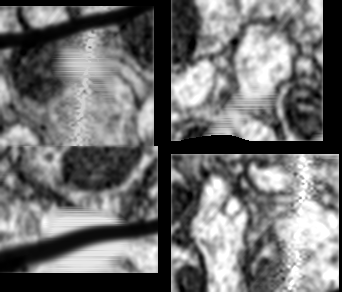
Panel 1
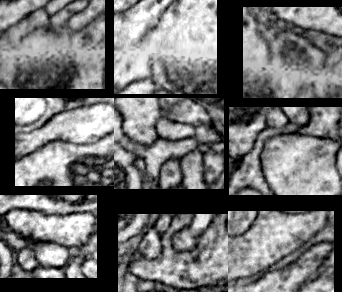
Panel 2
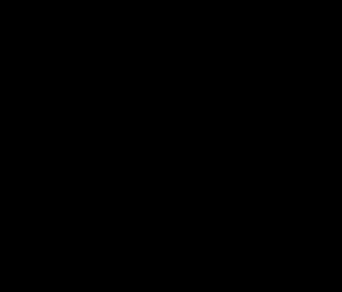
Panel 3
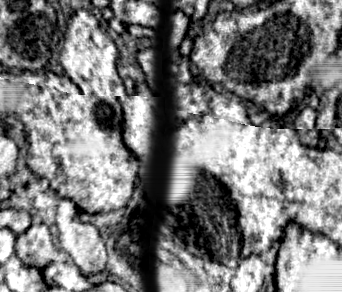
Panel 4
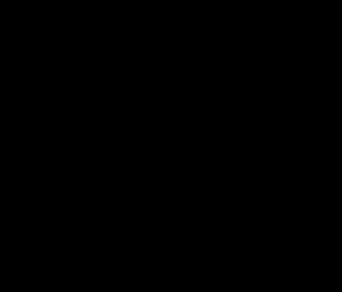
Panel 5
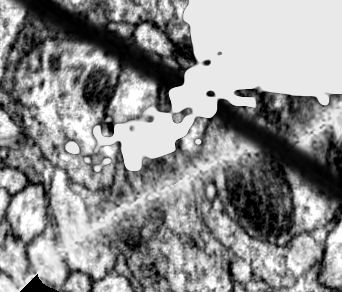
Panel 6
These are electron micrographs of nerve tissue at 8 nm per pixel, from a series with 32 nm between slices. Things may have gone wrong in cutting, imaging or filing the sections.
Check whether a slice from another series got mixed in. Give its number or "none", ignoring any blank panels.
2

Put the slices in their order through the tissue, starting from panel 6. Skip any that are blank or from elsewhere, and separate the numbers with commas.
6, 4, 1

